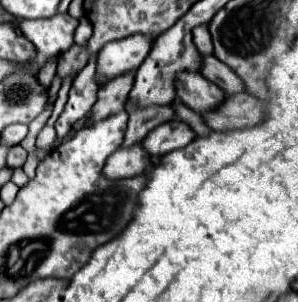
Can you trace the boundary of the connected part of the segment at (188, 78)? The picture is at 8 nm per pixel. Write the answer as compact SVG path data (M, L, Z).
M181 72L177 76L177 96L195 112L207 112L225 100L225 92L219 86L193 72Z

